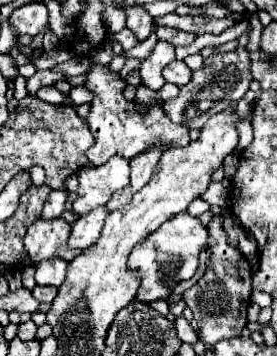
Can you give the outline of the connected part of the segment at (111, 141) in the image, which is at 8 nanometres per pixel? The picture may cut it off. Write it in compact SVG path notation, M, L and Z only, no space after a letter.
M91 66L91 70L87 72L87 88L95 94L95 100L91 102L91 110L87 118L91 132L95 136L95 144L87 150L87 158L93 166L105 164L111 156L123 156L129 160L161 144L187 146L191 142L189 130L185 126L175 126L163 114L161 108L151 110L147 116L139 116L133 108L133 102L129 102L123 96L125 82L119 78L119 74L109 72L107 66Z

